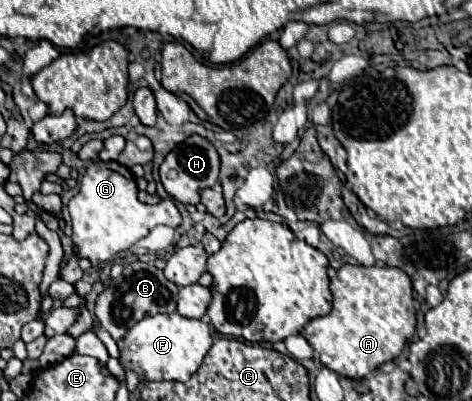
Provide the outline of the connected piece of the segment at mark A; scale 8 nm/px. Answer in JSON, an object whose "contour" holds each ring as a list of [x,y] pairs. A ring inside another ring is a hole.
{"contour":[[[342,265],[336,271],[336,277],[330,283],[332,291],[332,311],[326,317],[316,317],[308,321],[302,335],[314,347],[316,359],[320,359],[328,369],[336,371],[340,377],[362,379],[380,365],[394,361],[406,343],[416,333],[416,307],[414,307],[414,289],[410,277],[396,267],[364,267],[364,265]]]}

